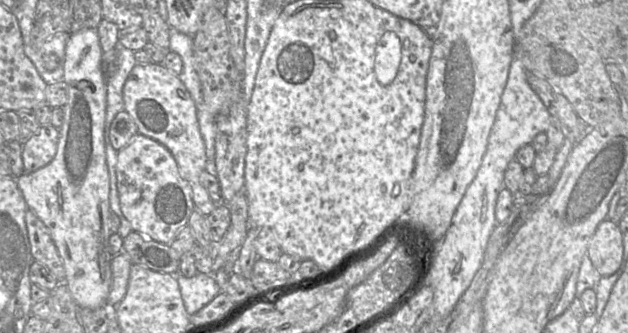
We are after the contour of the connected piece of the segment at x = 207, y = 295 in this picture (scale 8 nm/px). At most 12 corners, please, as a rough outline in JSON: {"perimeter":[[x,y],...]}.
{"perimeter":[[226,264],[210,275],[176,274],[184,307],[197,313],[222,292]]}

